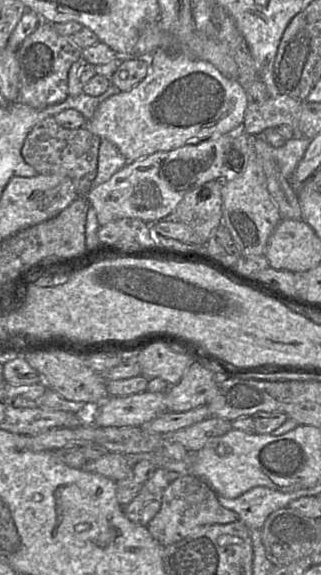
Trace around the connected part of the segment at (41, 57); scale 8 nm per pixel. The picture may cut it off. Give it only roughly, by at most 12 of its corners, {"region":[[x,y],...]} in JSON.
{"region":[[41,21],[16,51],[18,101],[68,97],[82,49]]}

